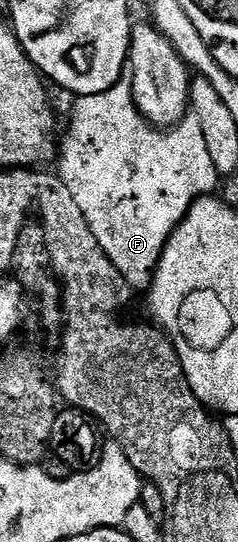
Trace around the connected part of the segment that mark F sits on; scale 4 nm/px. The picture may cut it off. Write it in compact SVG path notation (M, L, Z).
M128 74L121 76L110 90L79 97L75 103L68 133L65 136L63 133L58 148L58 175L70 194L74 194L74 202L78 202L82 214L86 214L90 230L94 230L94 238L98 238L98 246L106 250L122 278L126 278L133 290L147 289L160 267L166 242L186 218L192 203L217 191L218 177L206 147L206 138L202 138L202 126L198 126L196 116L189 114L167 131L153 128L136 108L132 77Z

